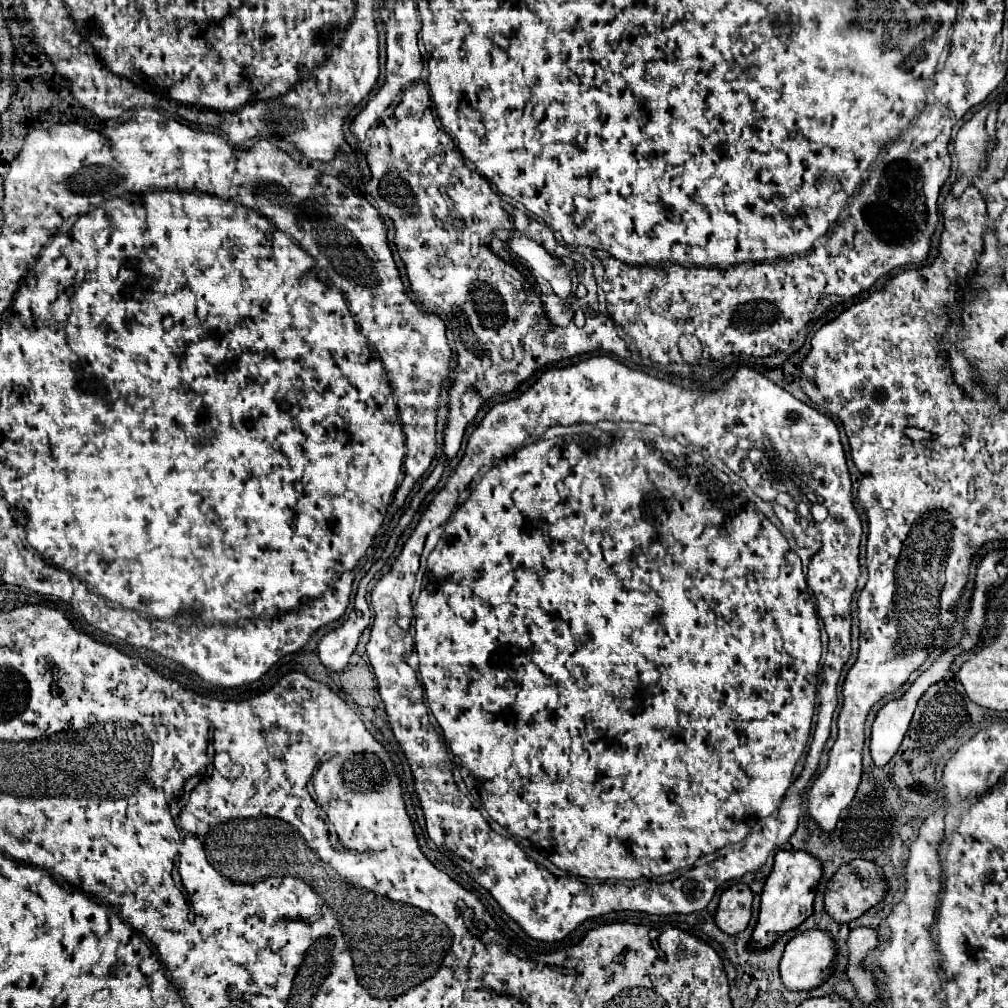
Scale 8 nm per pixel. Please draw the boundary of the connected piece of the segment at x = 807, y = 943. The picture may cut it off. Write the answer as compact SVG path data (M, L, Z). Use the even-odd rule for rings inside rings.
M813 929L813 931L797 933L787 943L779 963L779 975L787 991L811 991L819 987L825 979L829 979L829 975L833 973L833 967L835 967L835 947L829 933Z

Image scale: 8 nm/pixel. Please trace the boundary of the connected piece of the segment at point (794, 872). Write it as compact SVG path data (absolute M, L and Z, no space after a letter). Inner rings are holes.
M779 851L775 855L775 865L767 877L761 893L759 919L753 929L749 945L753 949L769 949L783 933L799 927L813 913L813 899L817 879L821 877L821 865L815 857L803 851Z

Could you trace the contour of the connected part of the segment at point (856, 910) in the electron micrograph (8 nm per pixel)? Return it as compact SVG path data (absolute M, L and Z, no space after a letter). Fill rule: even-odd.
M855 859L853 863L841 865L839 871L829 879L825 889L825 911L837 923L851 923L853 919L861 917L867 909L877 905L883 899L885 891L887 887L879 873L875 873L875 865L871 861Z

